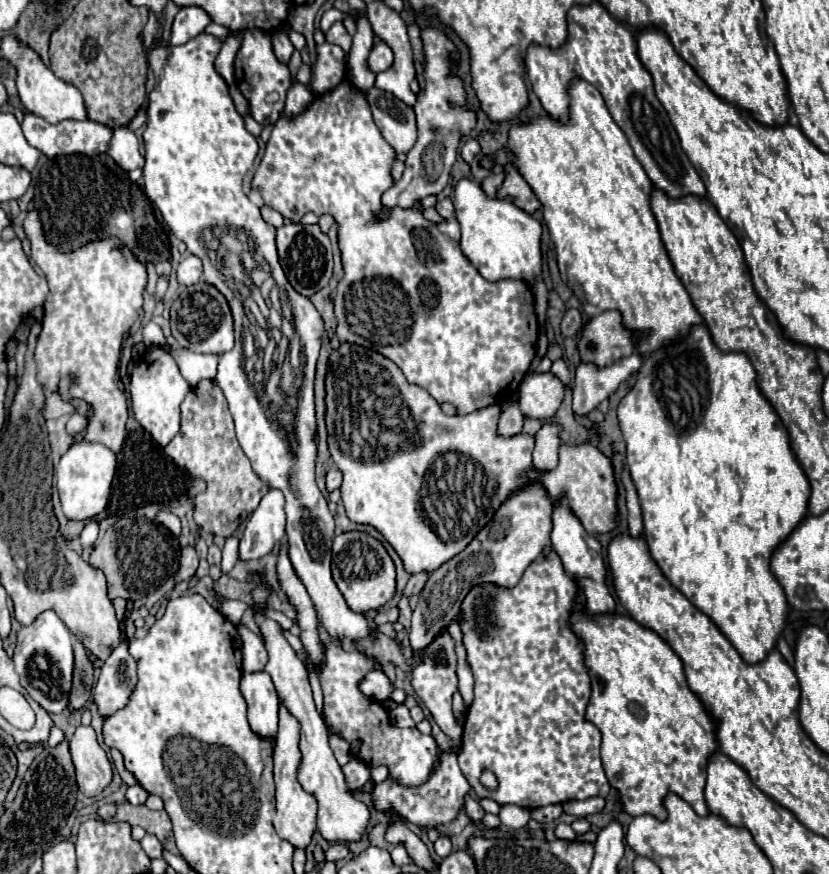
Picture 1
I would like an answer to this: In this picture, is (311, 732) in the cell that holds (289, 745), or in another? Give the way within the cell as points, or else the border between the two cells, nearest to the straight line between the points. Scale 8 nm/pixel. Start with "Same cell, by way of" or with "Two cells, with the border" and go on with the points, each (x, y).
Two cells, with the border (279, 698), (283, 699), (286, 709), (300, 722), (300, 751), (302, 760), (297, 772), (297, 778), (304, 791), (314, 794)

